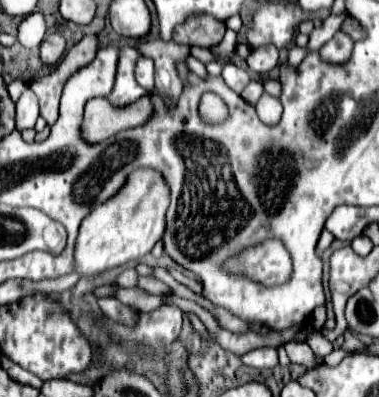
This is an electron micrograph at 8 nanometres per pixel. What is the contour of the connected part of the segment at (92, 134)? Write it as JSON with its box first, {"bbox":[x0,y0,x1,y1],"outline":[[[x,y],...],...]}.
{"bbox":[81,97,153,143],"outline":[[[103,97],[89,99],[85,105],[85,119],[81,127],[83,139],[89,143],[103,141],[115,131],[139,127],[153,115],[153,103],[151,97],[141,97],[139,101],[127,105],[127,107],[115,107]]]}

